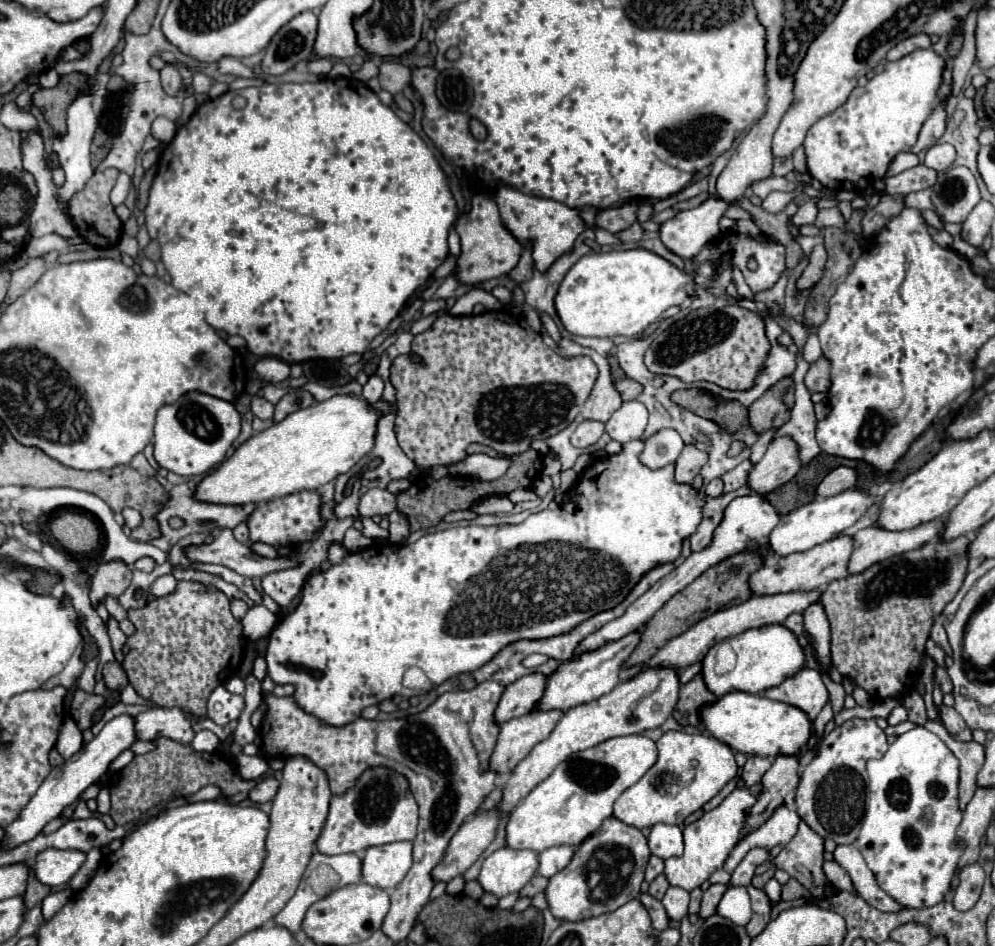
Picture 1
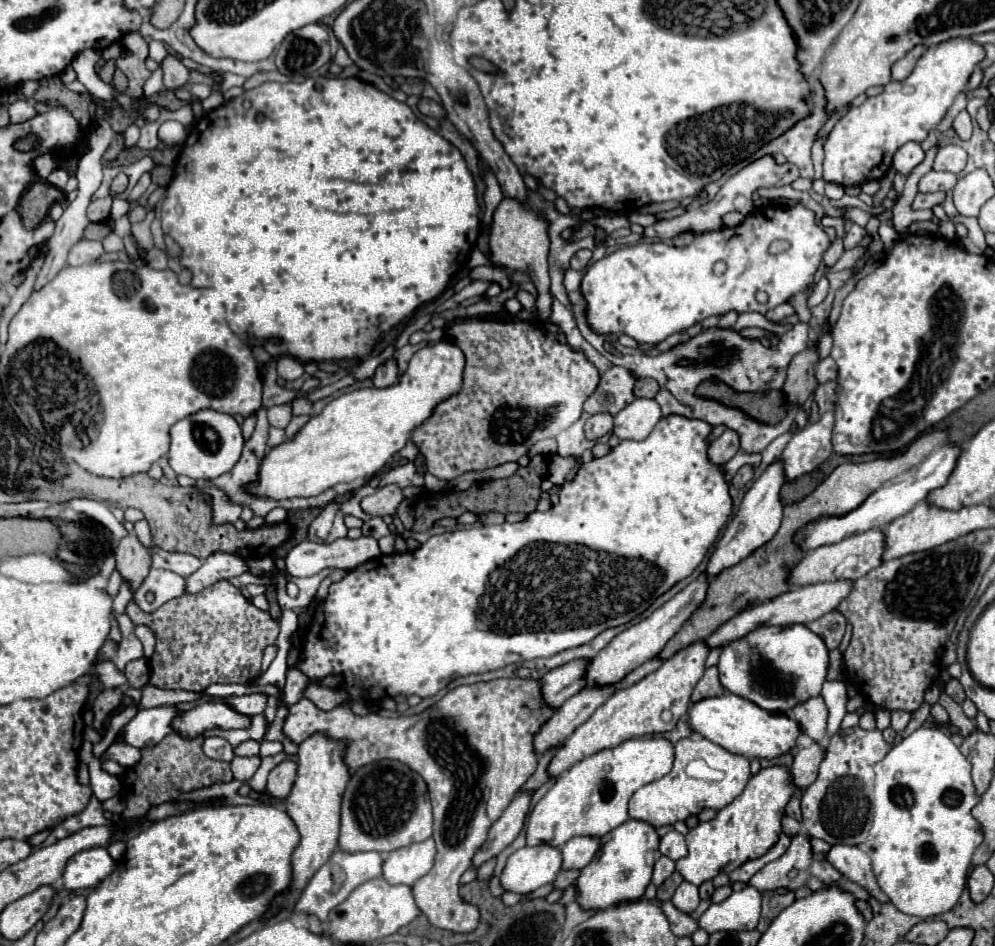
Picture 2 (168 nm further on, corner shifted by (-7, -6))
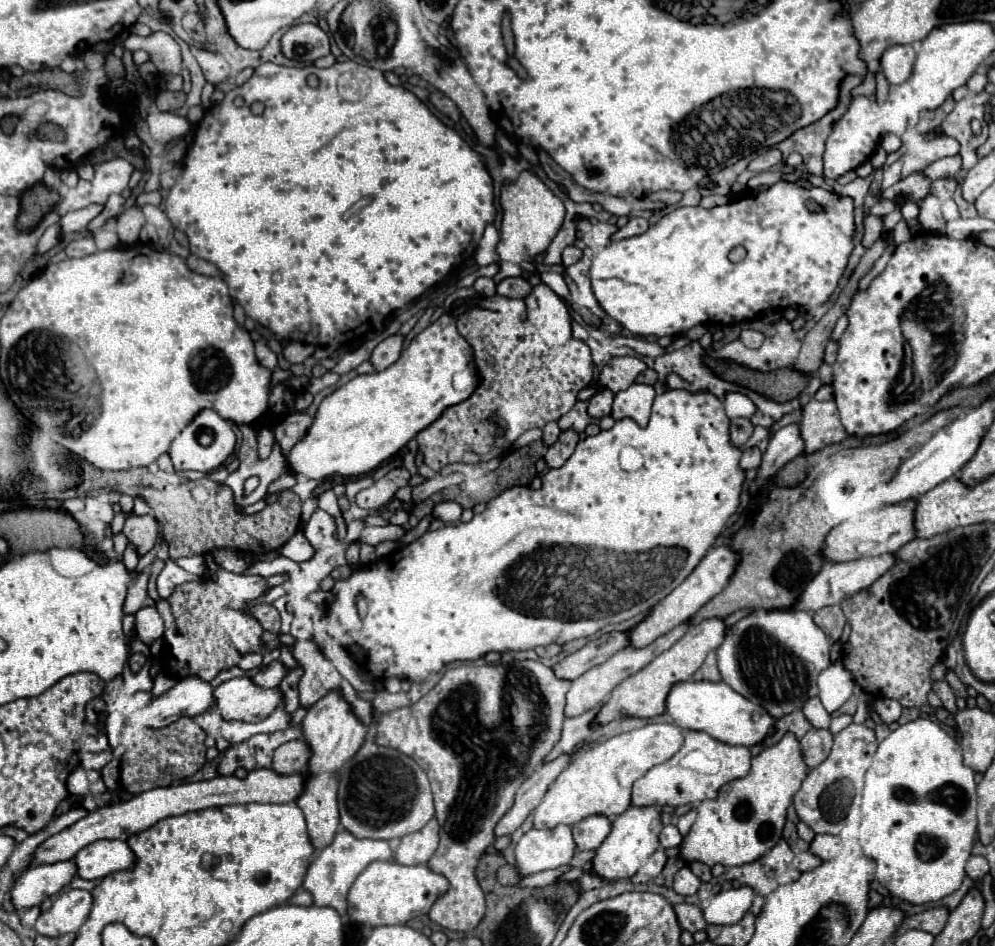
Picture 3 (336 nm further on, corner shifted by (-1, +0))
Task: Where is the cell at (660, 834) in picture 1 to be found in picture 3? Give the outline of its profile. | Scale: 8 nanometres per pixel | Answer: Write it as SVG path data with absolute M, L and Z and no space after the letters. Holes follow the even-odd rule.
M664 826L662 828L662 832L660 832L660 846L664 850L676 848L676 846L680 846L680 842L682 842L682 834L678 832L676 826Z

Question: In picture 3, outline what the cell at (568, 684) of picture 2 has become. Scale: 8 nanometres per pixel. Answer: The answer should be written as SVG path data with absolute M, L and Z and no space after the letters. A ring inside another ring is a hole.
M624 632L602 634L602 636L594 638L594 640L590 640L578 652L574 652L574 654L566 656L564 660L560 660L558 664L554 664L552 670L554 670L558 680L576 680L586 670L606 662L614 652L618 652L618 650L622 650L626 646L628 646L628 640L626 640Z

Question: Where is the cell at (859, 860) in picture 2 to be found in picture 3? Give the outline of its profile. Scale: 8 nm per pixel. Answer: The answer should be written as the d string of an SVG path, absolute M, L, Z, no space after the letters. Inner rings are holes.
M830 834L816 836L812 840L812 844L810 844L810 852L814 852L822 860L836 858L836 854L840 852L840 848L838 848L838 836L830 836Z

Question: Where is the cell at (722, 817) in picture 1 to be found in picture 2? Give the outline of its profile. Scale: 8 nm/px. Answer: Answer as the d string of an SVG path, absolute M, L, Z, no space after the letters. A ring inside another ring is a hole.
M768 766L754 774L746 790L730 802L726 808L718 810L716 818L698 824L686 834L688 856L676 862L676 870L686 882L700 886L704 880L712 880L716 874L730 874L748 860L764 856L782 834L784 808L798 788L792 782L792 772L786 766Z

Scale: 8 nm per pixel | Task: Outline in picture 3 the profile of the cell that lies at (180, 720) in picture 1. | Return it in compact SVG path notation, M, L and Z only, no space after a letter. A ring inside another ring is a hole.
M246 676L220 684L214 690L214 700L220 708L222 718L240 722L264 720L276 706L282 704L278 688L262 690L254 686L252 680Z

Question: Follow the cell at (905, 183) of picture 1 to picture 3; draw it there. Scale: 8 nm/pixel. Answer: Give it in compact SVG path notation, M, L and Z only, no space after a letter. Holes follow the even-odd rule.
M950 156L926 166L924 176L930 180L938 180L938 178L954 178L958 176L958 172L960 172L960 156Z

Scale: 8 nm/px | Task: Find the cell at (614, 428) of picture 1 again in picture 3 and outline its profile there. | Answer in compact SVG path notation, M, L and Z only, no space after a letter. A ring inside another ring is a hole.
M632 384L628 390L618 392L614 396L614 406L612 406L612 418L622 420L622 418L632 418L640 428L648 424L650 418L650 408L654 402L654 388L646 384Z

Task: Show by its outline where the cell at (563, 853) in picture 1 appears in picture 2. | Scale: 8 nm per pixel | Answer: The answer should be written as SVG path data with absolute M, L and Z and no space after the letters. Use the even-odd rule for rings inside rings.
M576 836L562 846L564 868L584 868L600 850L600 840L594 836Z

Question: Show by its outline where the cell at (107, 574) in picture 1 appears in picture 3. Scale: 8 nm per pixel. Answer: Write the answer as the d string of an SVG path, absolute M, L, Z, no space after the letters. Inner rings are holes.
M152 514L148 516L130 516L126 518L126 524L122 528L122 534L128 538L132 546L136 546L138 556L142 558L146 552L150 552L158 540L158 522Z

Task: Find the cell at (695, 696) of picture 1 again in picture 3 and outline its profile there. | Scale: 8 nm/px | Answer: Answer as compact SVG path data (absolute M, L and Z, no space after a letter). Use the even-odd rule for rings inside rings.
M710 652L704 660L704 664L696 670L692 680L708 680L708 682L720 682L720 672L716 668L716 654Z

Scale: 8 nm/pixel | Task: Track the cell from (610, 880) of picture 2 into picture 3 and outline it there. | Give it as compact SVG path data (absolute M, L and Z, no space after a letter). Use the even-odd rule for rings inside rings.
M652 806L628 808L624 814L614 818L610 834L606 836L602 846L596 850L596 854L592 858L594 874L608 882L632 878L640 870L640 866L646 864L646 860L658 850L660 830L662 830L662 822L660 822L660 812L656 808L652 808Z

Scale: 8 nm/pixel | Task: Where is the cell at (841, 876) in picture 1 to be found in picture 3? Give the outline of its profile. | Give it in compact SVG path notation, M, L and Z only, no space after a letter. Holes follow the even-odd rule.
M800 852L796 854L796 858L792 860L792 866L800 872L810 872L814 868L818 868L822 864L822 860L818 856L814 856L812 852Z

